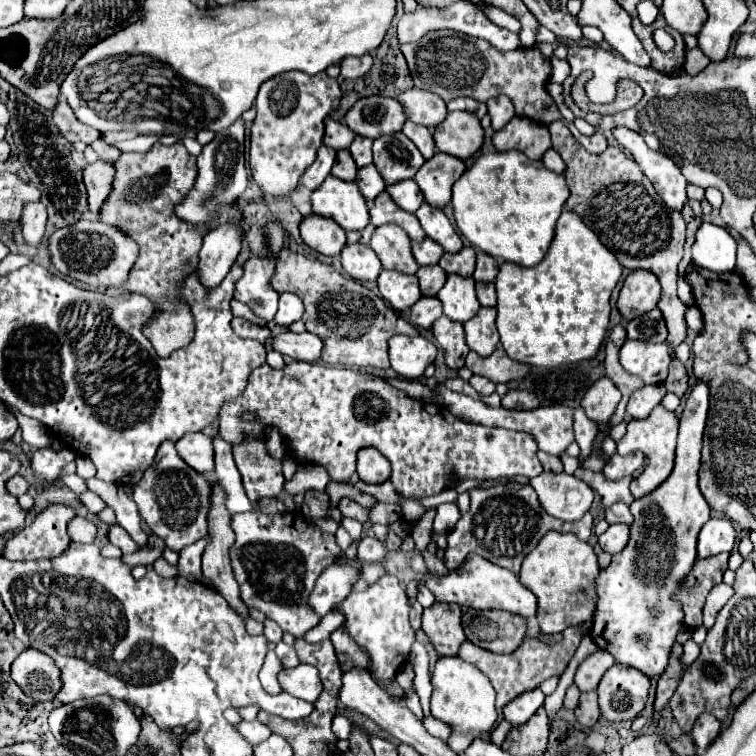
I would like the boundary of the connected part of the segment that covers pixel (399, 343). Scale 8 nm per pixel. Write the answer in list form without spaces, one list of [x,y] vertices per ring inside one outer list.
[[[393,336],[389,340],[389,360],[391,368],[407,380],[417,380],[423,376],[425,368],[433,364],[437,348],[423,336]]]

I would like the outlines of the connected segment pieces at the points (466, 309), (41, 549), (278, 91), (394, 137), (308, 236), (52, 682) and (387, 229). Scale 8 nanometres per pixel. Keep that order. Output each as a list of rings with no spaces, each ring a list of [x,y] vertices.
[[[451,274],[447,278],[447,282],[439,290],[437,298],[443,304],[443,314],[455,322],[471,320],[481,308],[479,300],[475,296],[473,278],[459,278],[457,274]]]
[[[49,504],[47,508],[43,508],[35,516],[35,520],[29,528],[23,528],[21,532],[17,532],[15,536],[11,536],[5,542],[3,558],[13,560],[13,562],[21,562],[21,560],[47,560],[47,558],[61,556],[71,544],[71,538],[67,534],[67,522],[71,518],[75,518],[75,510],[71,506],[67,506],[67,504]]]
[[[303,72],[277,74],[261,86],[255,108],[257,116],[251,128],[251,172],[263,194],[275,200],[291,194],[303,172],[315,162],[317,150],[323,144],[323,120],[339,106],[341,88],[337,80],[325,72],[307,76]]]
[[[391,134],[373,140],[373,164],[383,176],[385,184],[415,178],[425,158],[405,134]]]
[[[311,214],[301,222],[303,242],[325,256],[337,256],[345,246],[345,230],[335,220]]]
[[[27,648],[15,658],[11,678],[29,698],[39,702],[55,700],[63,686],[53,658],[47,658],[47,654],[35,648]]]
[[[395,224],[375,228],[369,246],[387,270],[395,270],[401,274],[415,274],[419,270],[419,264],[411,254],[411,240]]]

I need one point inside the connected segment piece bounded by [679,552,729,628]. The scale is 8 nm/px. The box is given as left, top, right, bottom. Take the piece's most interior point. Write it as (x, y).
(706, 573)

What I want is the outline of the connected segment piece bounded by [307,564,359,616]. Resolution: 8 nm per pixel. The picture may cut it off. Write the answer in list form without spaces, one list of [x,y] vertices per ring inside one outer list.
[[[331,564],[317,578],[313,592],[307,598],[307,604],[317,616],[331,612],[331,606],[345,598],[351,592],[353,582],[359,576],[359,566]]]

